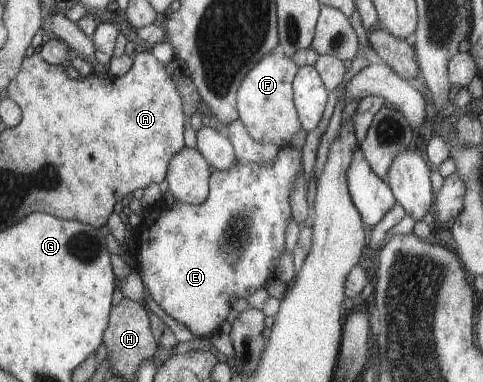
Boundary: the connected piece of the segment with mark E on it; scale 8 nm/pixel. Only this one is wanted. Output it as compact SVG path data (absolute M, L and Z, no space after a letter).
M284 147L280 149L274 164L268 166L256 166L255 164L240 164L238 159L235 165L228 170L215 170L213 176L210 177L210 196L209 200L204 201L201 205L187 205L184 202L176 202L171 198L167 198L162 205L150 208L142 217L141 224L136 228L138 253L136 253L138 271L141 274L144 286L148 288L148 292L154 298L158 306L175 321L185 324L191 333L198 338L210 338L210 335L224 323L228 311L230 311L230 301L234 297L242 297L245 299L248 293L256 291L256 289L264 288L268 278L274 276L277 261L281 259L281 254L285 251L285 228L292 219L291 207L289 206L290 195L296 188L297 174L303 169L301 160L301 150L294 147Z

